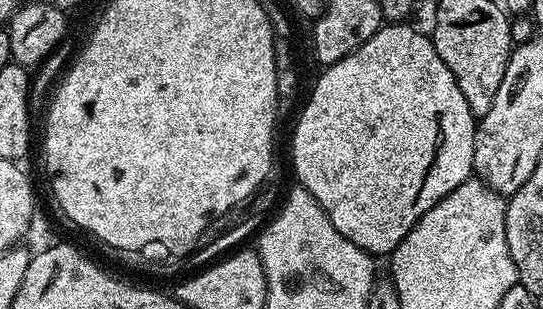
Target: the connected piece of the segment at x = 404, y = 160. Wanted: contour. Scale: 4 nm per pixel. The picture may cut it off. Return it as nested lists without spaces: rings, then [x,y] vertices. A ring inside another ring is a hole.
[[[385,23],[382,24],[379,31],[375,31],[375,35],[371,35],[371,39],[367,39],[367,43],[360,45],[355,51],[351,51],[351,55],[347,55],[343,59],[339,59],[339,63],[334,65],[326,65],[320,70],[321,78],[313,85],[313,90],[309,93],[309,98],[300,106],[301,114],[297,117],[297,126],[293,129],[293,169],[297,172],[296,184],[302,189],[306,189],[315,200],[319,203],[319,207],[323,207],[323,211],[329,216],[329,221],[335,223],[335,231],[339,231],[339,235],[343,235],[347,239],[351,239],[351,243],[355,243],[355,247],[359,247],[364,253],[370,255],[378,255],[377,253],[392,254],[395,247],[399,247],[399,243],[411,231],[411,227],[415,227],[415,223],[419,223],[419,219],[427,211],[431,211],[431,207],[435,207],[435,203],[439,203],[451,191],[455,191],[455,187],[459,187],[463,182],[470,180],[474,176],[473,156],[475,155],[475,139],[473,136],[477,133],[478,122],[475,120],[471,107],[467,107],[467,99],[463,99],[463,91],[459,91],[459,83],[455,83],[455,75],[451,75],[451,71],[447,67],[447,63],[443,63],[443,59],[439,59],[439,51],[435,51],[432,40],[428,36],[425,37],[417,29],[412,29],[409,23]]]

